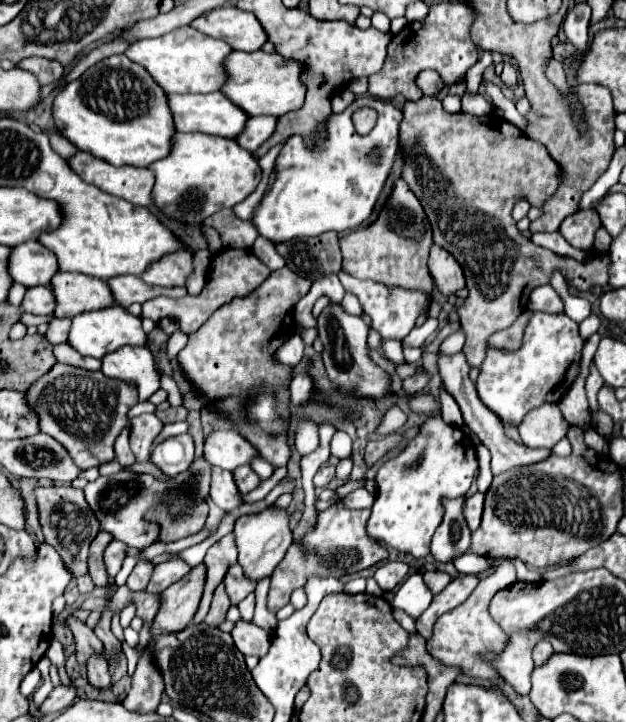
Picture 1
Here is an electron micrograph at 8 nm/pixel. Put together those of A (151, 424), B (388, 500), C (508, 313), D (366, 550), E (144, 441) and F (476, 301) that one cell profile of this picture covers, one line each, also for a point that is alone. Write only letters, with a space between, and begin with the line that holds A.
A E
B
C F
D

